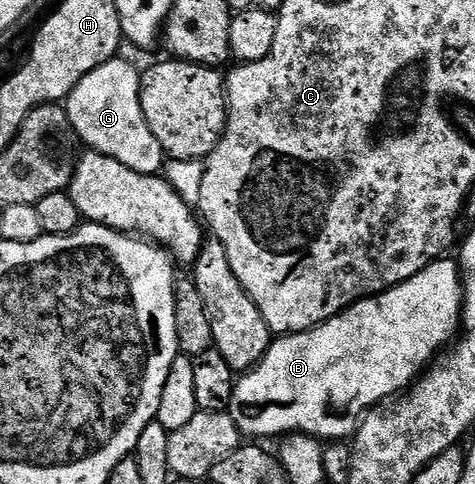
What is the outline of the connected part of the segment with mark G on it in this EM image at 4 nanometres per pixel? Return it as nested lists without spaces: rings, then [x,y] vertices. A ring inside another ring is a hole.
[[[123,58],[109,60],[104,66],[92,70],[70,91],[64,107],[72,126],[78,131],[81,143],[87,149],[124,162],[128,170],[136,170],[145,176],[157,176],[163,170],[164,153],[156,134],[144,118],[140,102],[142,78],[139,69],[134,69]]]

